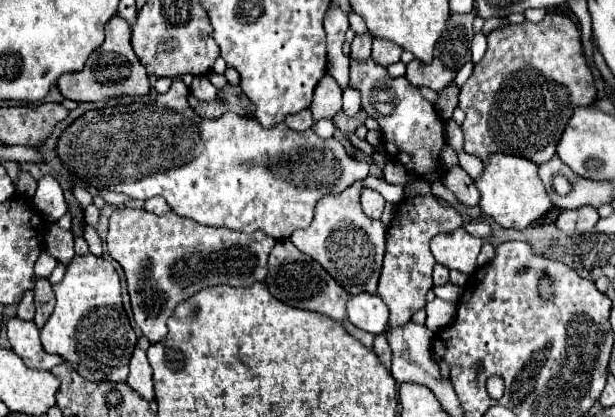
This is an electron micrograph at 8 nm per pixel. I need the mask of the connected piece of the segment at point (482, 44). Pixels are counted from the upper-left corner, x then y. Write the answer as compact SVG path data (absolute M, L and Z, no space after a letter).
M477 33L473 37L473 45L471 45L471 51L473 51L473 63L479 63L481 57L485 55L485 49L487 49L487 39L483 33Z

